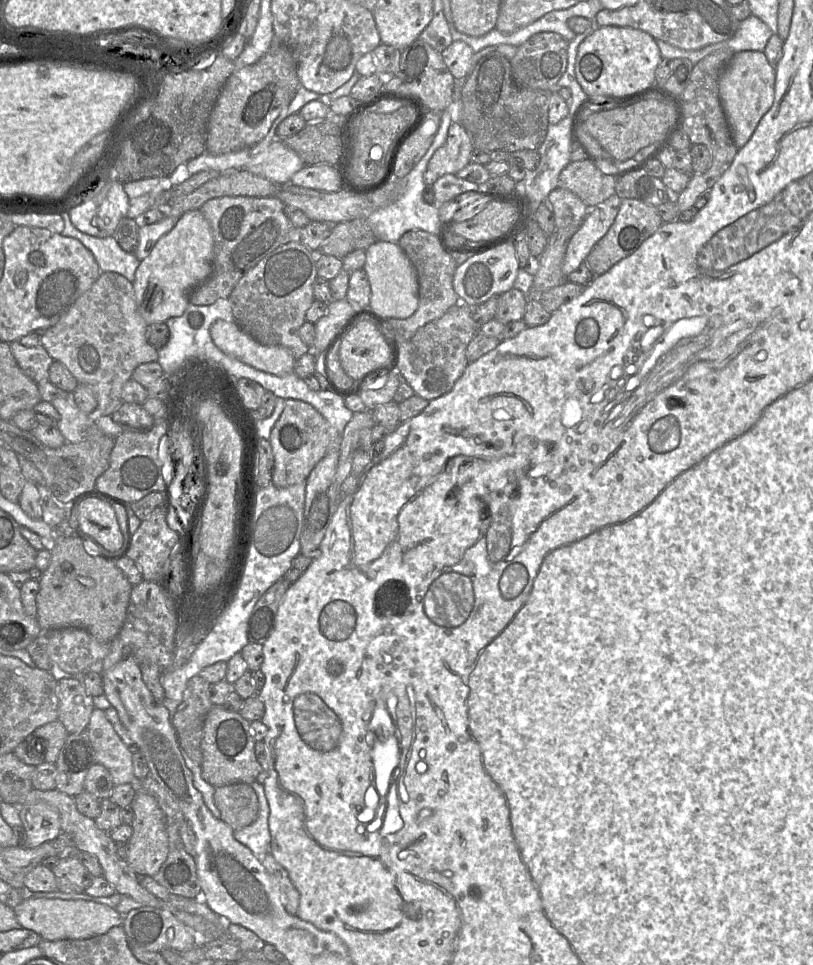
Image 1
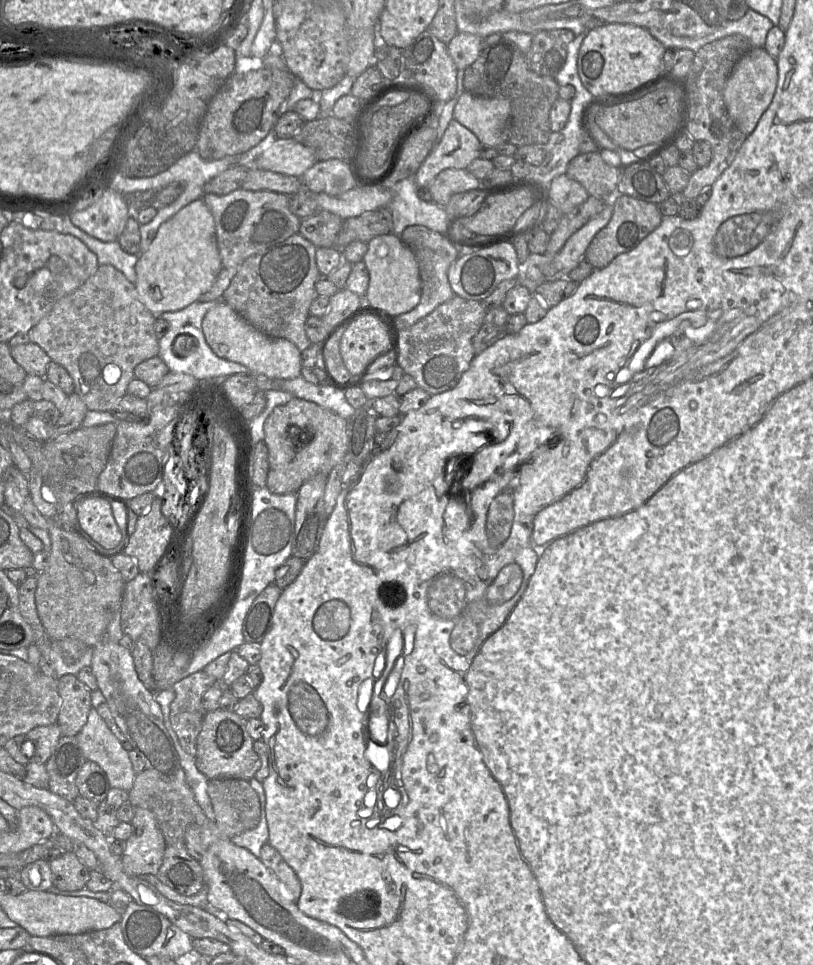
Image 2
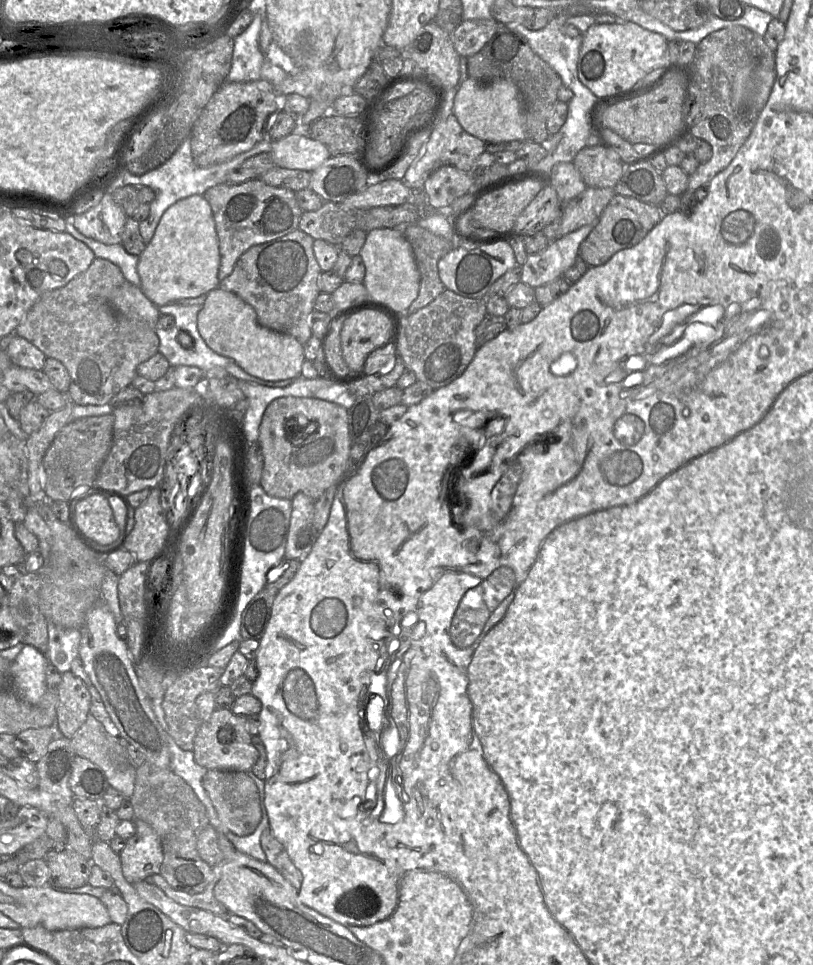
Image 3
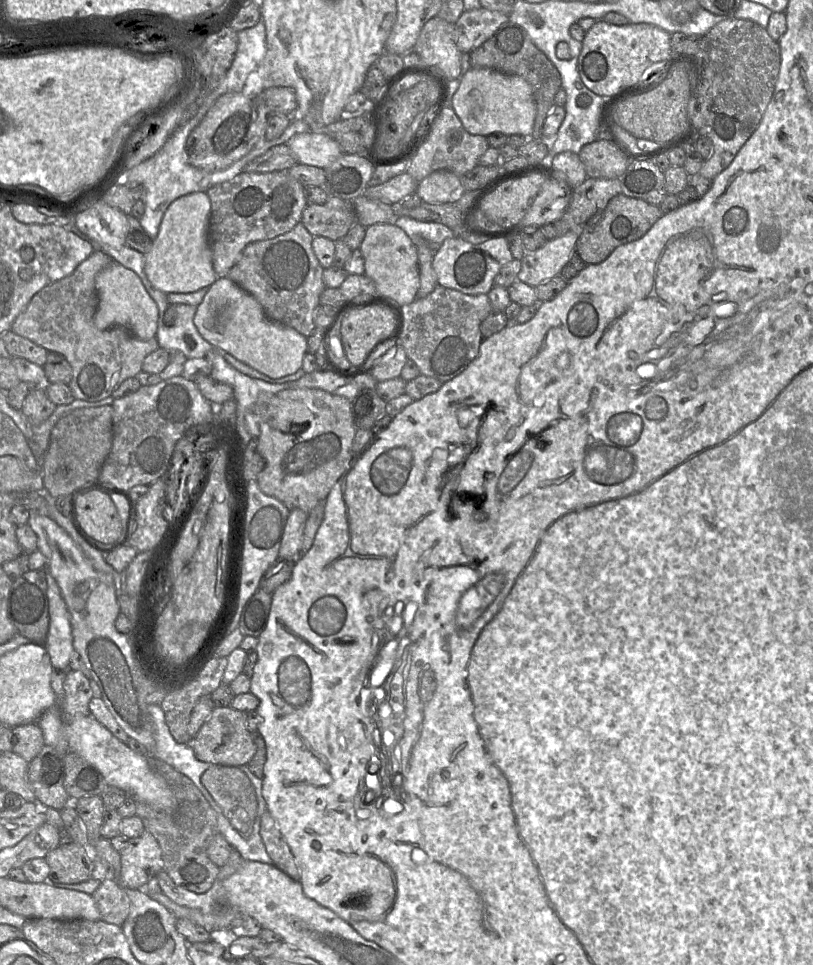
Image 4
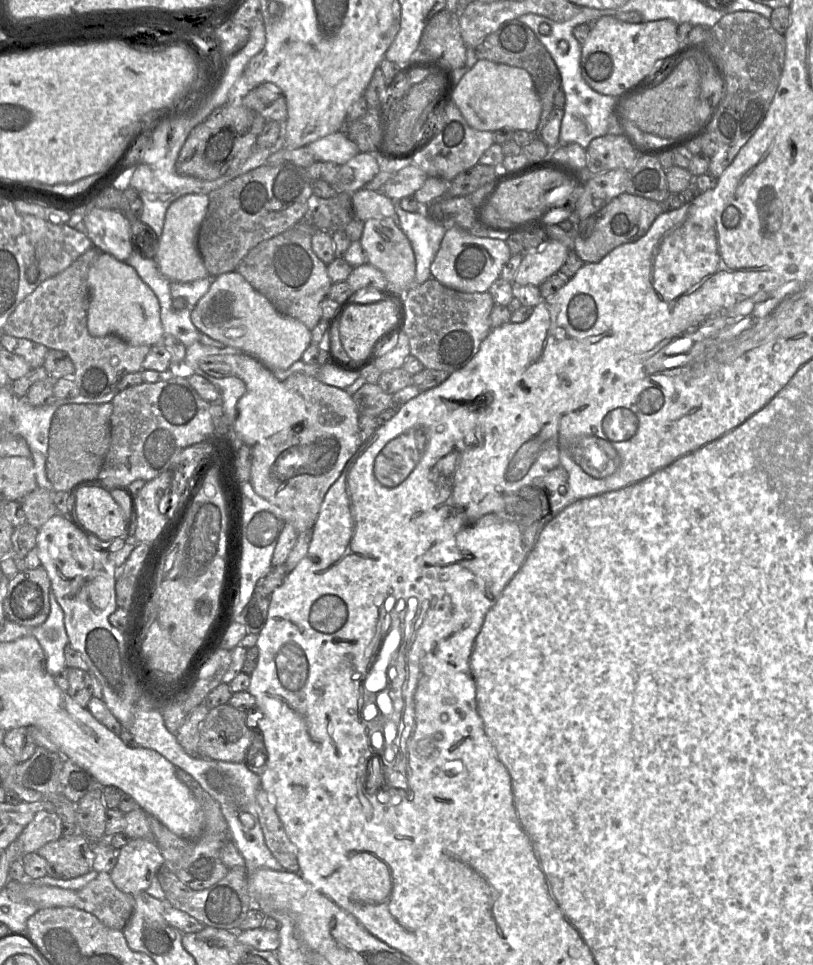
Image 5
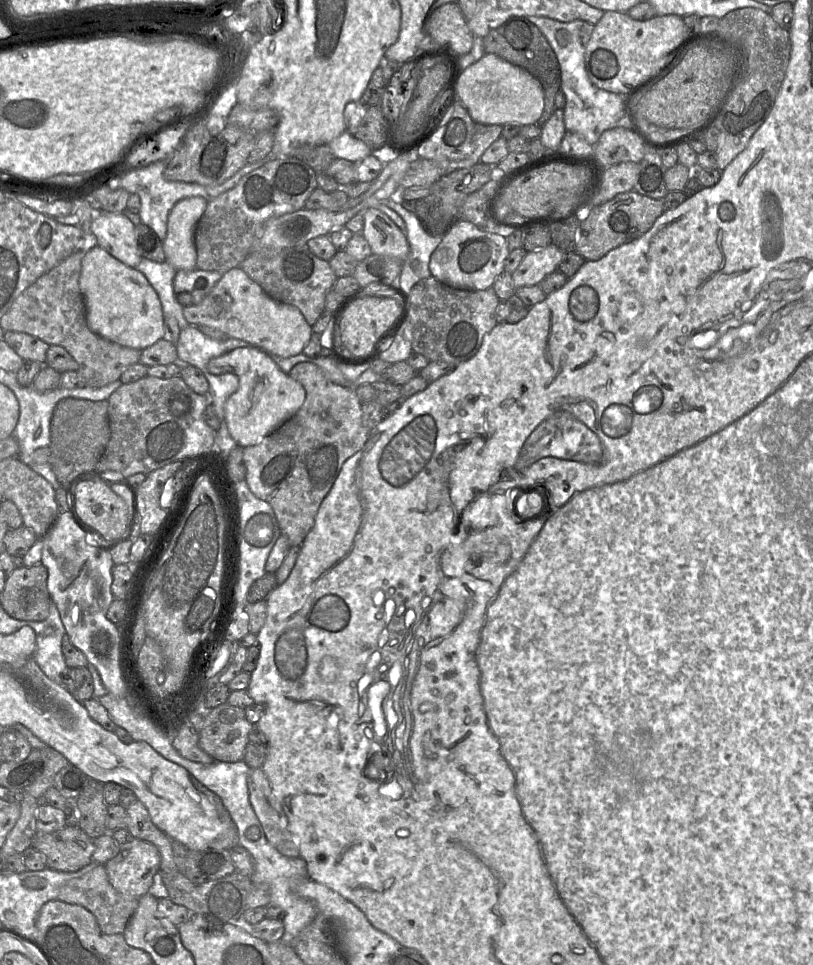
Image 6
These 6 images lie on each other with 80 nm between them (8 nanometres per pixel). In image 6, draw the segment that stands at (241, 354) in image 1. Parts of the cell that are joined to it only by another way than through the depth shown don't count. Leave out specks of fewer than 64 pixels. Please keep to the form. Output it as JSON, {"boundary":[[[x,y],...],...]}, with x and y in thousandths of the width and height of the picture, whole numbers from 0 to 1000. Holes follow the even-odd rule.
{"boundary":[[[295,277],[277,282],[246,315],[225,318],[224,323],[236,338],[269,342],[282,350],[300,352],[347,371],[371,366],[385,345],[367,319],[335,310]]]}

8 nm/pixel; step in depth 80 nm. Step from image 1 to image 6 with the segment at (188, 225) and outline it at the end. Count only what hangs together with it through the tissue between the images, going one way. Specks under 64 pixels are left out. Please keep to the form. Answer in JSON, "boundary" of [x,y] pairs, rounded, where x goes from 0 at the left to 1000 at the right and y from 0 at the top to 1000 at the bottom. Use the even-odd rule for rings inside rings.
{"boundary":[[[247,203],[231,204],[219,208],[208,220],[200,258],[204,272],[216,280],[242,279],[239,242],[255,210]]]}

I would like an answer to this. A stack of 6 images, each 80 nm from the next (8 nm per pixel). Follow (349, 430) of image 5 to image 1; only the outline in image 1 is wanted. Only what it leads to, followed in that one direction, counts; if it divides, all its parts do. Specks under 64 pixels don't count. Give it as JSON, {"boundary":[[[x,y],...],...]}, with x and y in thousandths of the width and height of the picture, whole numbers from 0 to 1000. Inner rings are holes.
{"boundary":[[[353,413],[330,457],[337,472],[333,501],[341,506],[351,506],[376,498],[405,466],[418,465],[421,451],[381,419]]]}

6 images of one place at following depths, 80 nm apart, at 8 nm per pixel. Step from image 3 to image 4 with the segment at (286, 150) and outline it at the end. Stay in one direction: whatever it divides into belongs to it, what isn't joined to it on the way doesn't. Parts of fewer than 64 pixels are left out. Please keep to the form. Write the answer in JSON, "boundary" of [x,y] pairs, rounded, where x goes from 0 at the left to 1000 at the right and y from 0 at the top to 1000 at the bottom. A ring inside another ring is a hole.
{"boundary":[[[375,137],[360,140],[351,149],[365,163],[367,170],[400,175],[421,160],[416,148],[399,138]]]}

